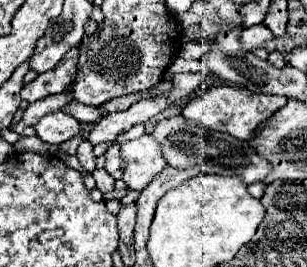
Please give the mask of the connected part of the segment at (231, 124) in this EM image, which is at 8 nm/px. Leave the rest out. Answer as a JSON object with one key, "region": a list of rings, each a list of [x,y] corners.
{"region":[[[219,85],[219,87],[211,87],[207,89],[201,97],[189,101],[181,115],[195,123],[197,127],[201,127],[203,131],[219,131],[219,133],[229,133],[235,139],[247,141],[247,137],[251,137],[251,133],[273,113],[277,113],[283,105],[287,103],[285,97],[279,95],[255,95],[247,89],[241,87],[233,87],[233,85]]]}

